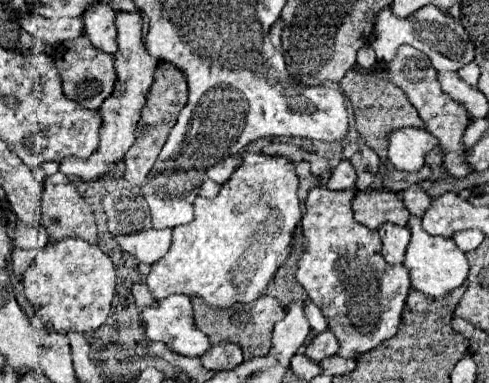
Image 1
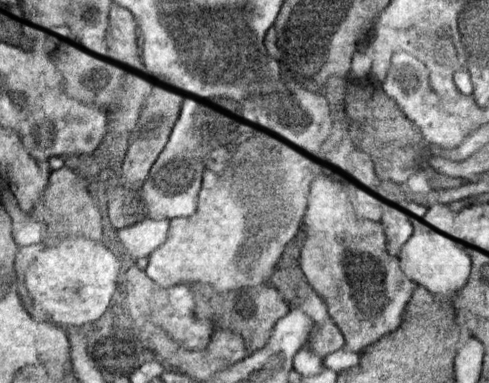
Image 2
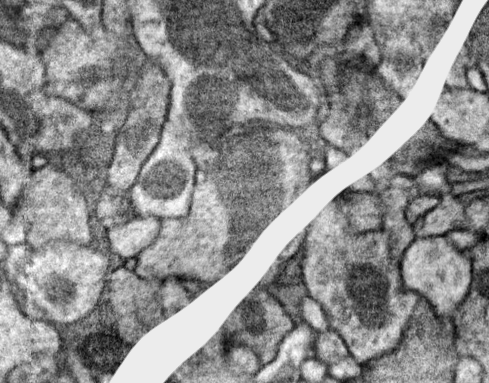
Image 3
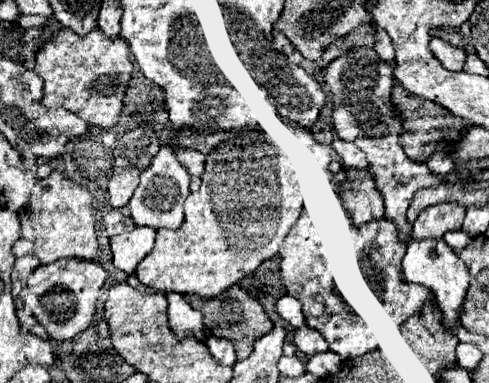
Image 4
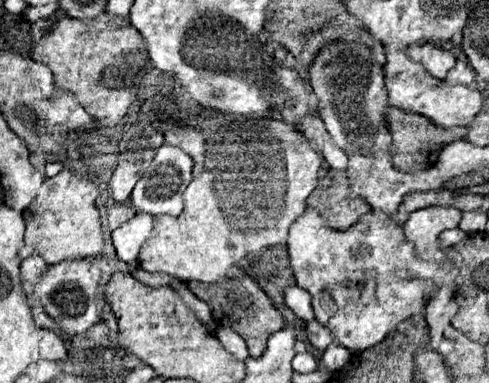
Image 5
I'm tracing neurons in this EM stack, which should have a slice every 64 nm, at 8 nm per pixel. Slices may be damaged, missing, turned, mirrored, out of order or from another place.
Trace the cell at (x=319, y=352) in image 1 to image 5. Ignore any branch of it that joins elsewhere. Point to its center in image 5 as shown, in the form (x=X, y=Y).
(x=318, y=335)

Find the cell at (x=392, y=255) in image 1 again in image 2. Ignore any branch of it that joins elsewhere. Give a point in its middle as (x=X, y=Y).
(x=397, y=227)

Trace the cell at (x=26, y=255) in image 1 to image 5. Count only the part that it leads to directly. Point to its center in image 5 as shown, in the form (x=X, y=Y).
(x=32, y=270)

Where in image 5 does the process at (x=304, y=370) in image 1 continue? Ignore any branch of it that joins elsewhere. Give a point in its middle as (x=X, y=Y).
(x=305, y=363)

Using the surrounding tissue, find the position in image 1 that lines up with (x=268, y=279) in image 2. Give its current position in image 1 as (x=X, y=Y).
(x=264, y=287)

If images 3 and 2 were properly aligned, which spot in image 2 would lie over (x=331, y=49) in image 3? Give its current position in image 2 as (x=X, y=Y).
(x=339, y=66)

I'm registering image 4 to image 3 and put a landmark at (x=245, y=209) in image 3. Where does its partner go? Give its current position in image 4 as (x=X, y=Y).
(x=241, y=226)

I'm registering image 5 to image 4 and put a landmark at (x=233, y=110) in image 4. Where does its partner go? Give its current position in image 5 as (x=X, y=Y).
(x=238, y=103)

